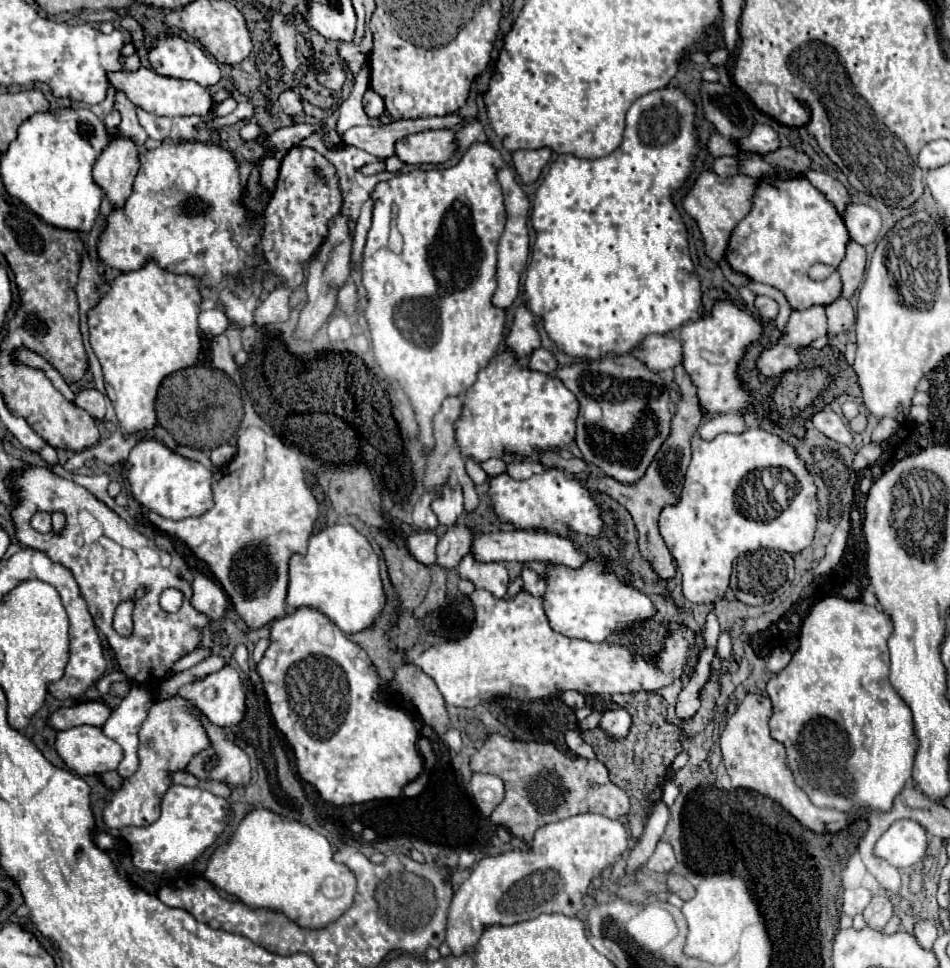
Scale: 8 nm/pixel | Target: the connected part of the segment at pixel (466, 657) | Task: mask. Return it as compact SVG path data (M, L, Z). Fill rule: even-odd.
M474 590L470 600L476 612L470 632L460 640L442 640L412 660L414 666L436 682L446 704L452 706L474 708L482 700L492 700L504 694L518 700L536 700L554 698L564 690L578 690L580 694L658 690L682 676L688 644L694 640L690 628L670 624L672 634L668 636L664 650L652 660L642 660L640 656L632 656L622 644L594 644L556 634L548 626L542 598L530 596L526 590L508 600L498 600L486 590Z

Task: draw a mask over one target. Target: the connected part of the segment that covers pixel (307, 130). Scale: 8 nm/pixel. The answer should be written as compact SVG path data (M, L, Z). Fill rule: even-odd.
M294 124L290 128L280 128L276 132L272 132L266 140L266 146L272 146L276 150L276 158L282 160L282 156L298 146L306 136L312 136L314 132L318 132L320 124Z

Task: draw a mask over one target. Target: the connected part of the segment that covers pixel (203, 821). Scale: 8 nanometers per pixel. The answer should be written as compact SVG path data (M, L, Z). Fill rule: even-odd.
M174 784L162 800L160 818L150 826L122 828L122 838L130 846L134 868L142 872L162 874L192 864L222 834L226 818L228 818L228 802L224 798L214 796L212 792L202 788L188 788Z

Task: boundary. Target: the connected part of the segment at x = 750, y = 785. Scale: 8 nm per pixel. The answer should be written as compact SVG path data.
M746 694L738 710L728 718L726 728L722 730L720 744L722 744L722 757L724 766L728 770L728 776L732 778L734 788L754 790L762 796L772 798L778 802L788 814L792 814L804 828L812 832L836 832L842 830L844 824L850 824L858 818L858 814L846 814L838 810L826 810L816 808L808 796L794 784L790 770L784 766L786 750L780 742L772 740L768 730L768 720L772 716L772 704L762 694Z

